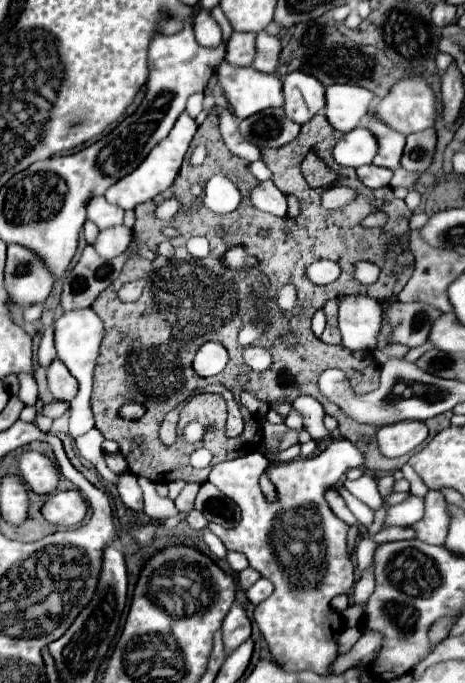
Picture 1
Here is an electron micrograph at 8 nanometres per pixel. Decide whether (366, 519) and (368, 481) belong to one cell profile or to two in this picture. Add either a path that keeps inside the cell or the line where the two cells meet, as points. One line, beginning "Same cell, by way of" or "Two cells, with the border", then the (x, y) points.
Two cells, with the border (344, 486), (353, 496), (355, 496), (355, 498), (358, 498), (361, 502), (363, 502), (363, 504), (370, 506), (370, 509), (374, 513)

